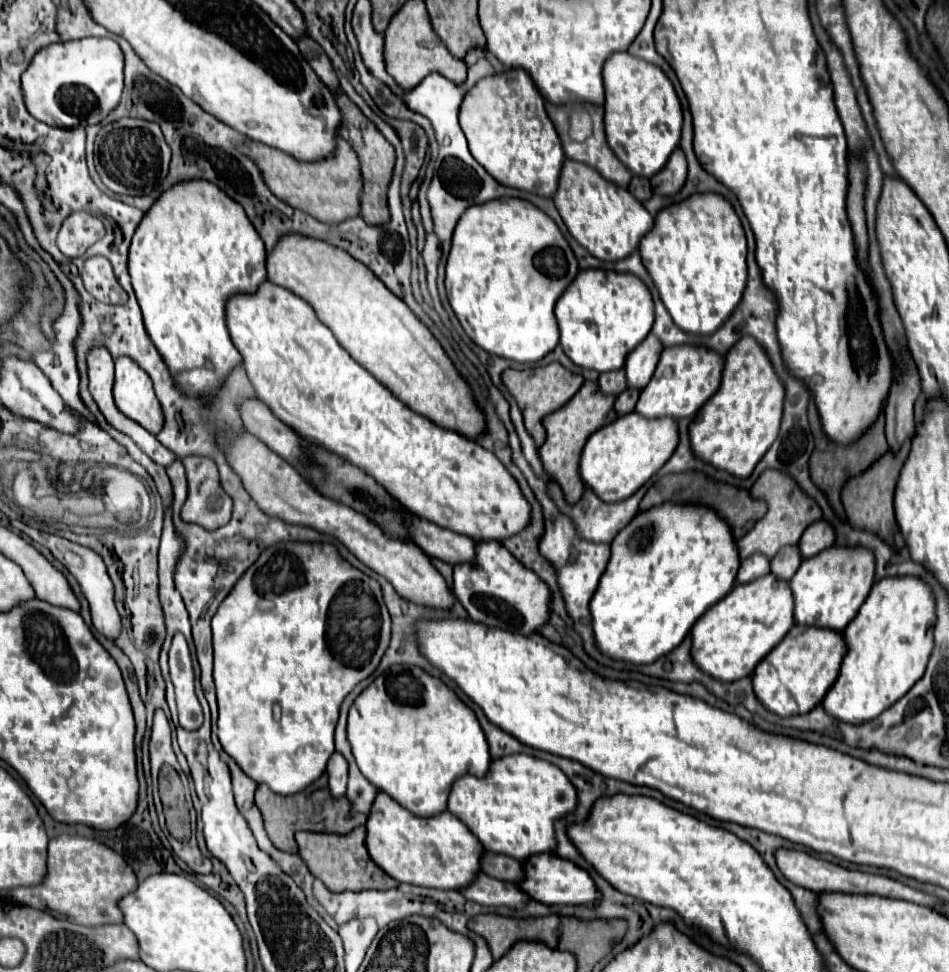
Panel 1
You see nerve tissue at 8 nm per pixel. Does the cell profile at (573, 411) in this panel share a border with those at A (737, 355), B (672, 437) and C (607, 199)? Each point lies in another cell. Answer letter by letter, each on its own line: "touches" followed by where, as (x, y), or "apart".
A: apart
B: touches (583, 449)
C: apart

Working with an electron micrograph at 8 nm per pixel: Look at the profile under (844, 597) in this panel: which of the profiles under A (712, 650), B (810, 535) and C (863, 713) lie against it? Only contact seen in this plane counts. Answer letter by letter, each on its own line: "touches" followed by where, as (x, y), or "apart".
A: touches (793, 602)
B: touches (817, 553)
C: touches (860, 608)

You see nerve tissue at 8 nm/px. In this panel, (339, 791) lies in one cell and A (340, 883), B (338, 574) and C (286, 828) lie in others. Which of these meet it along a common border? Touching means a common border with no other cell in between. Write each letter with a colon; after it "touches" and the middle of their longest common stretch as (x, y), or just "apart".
A: apart
B: touches (327, 762)
C: touches (329, 789)

